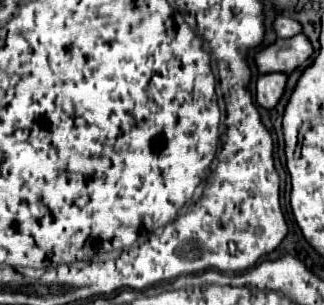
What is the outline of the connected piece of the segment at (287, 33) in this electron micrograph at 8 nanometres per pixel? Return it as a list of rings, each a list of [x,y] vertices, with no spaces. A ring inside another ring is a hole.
[[[276,17],[272,29],[278,37],[292,37],[292,35],[298,35],[302,31],[300,23],[294,19],[288,19],[288,17]]]

